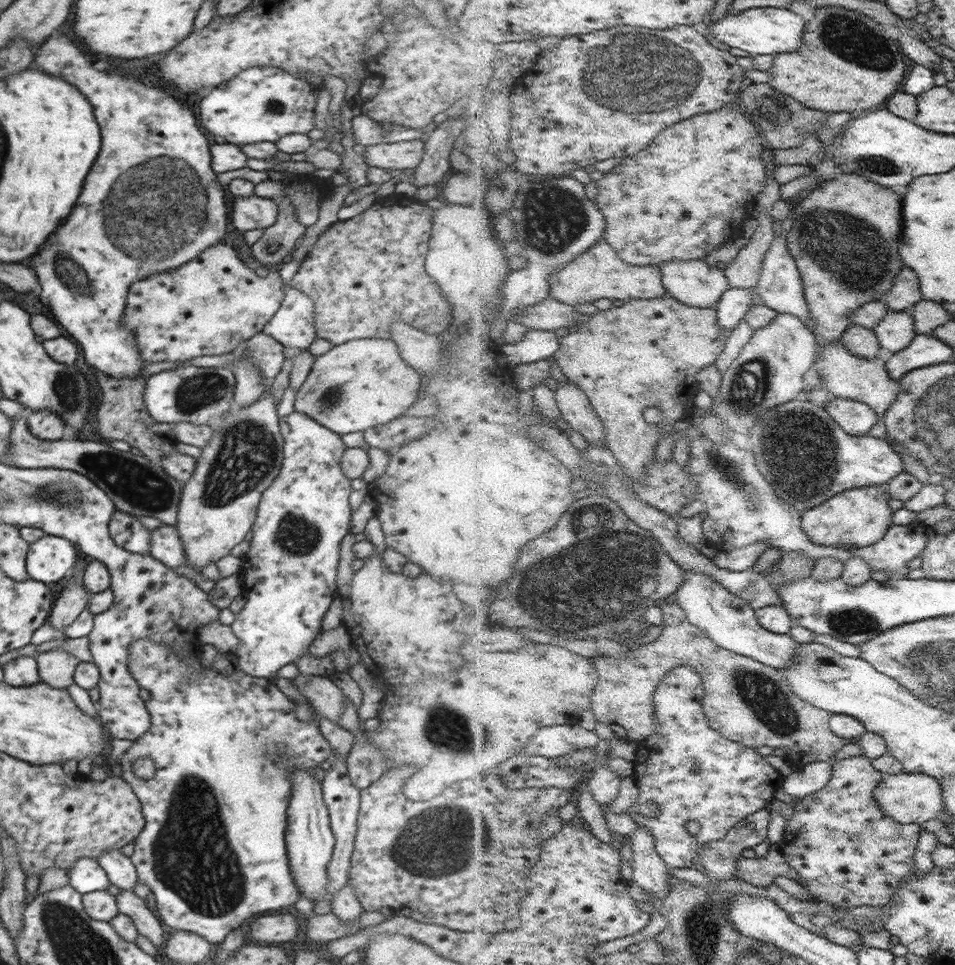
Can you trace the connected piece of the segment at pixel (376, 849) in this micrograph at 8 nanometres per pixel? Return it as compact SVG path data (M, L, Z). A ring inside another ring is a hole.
M390 767L386 772L382 773L379 780L360 791L357 831L353 840L349 883L352 885L363 910L367 913L376 913L380 908L391 908L394 914L411 917L412 920L440 924L444 925L444 928L456 929L456 932L464 932L472 938L475 944L496 933L504 932L506 926L512 928L521 916L523 900L529 893L528 875L526 874L532 872L539 864L542 854L544 854L543 844L545 841L540 842L540 830L542 830L544 820L550 816L552 810L559 811L562 806L568 806L570 800L576 801L577 794L575 790L559 787L512 789L504 783L504 778L499 771L499 767L497 767L490 769L484 778L481 775L477 775L476 778L464 779L454 783L454 785L442 791L440 795L432 800L414 801L404 796L403 786L406 784L408 776L410 776L410 772L407 767Z

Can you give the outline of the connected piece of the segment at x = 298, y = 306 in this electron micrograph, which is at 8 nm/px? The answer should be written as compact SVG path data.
M287 259L280 265L284 281L284 301L273 319L268 321L262 333L271 336L284 346L308 349L317 338L315 328L315 305L312 298L291 286L290 282L300 268L300 263Z

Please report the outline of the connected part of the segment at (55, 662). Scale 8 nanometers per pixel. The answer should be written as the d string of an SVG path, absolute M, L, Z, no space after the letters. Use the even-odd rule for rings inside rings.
M62 647L38 653L35 657L40 682L49 684L54 688L67 689L74 683L73 674L75 673L78 658L70 654Z

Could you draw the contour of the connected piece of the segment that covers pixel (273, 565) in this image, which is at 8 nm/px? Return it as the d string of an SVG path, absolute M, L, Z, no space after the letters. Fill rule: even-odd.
M291 412L288 416L283 416L279 422L284 444L283 444L283 463L280 467L278 476L272 481L272 484L264 489L258 508L256 509L256 518L252 528L252 539L248 552L244 556L241 569L247 573L244 576L247 601L244 608L235 615L234 622L231 624L232 630L240 639L238 650L234 653L237 658L237 666L244 673L256 678L276 678L278 670L286 664L300 658L309 650L309 646L318 636L323 628L323 618L328 612L332 601L334 600L334 592L337 588L337 572L340 560L340 542L344 536L350 531L352 507L349 503L350 493L353 491L350 486L351 480L341 471L341 458L346 446L344 445L341 435L332 432L323 424L316 422L312 417L302 414L301 412Z

